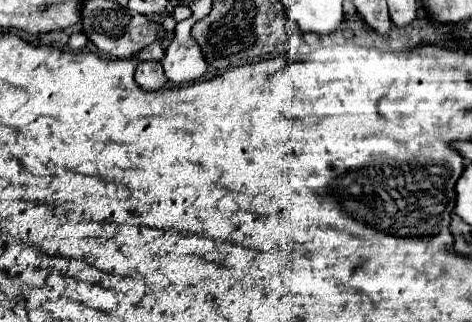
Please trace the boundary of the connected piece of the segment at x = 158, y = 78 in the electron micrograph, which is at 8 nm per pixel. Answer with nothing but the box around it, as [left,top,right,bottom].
[135,62,167,90]

